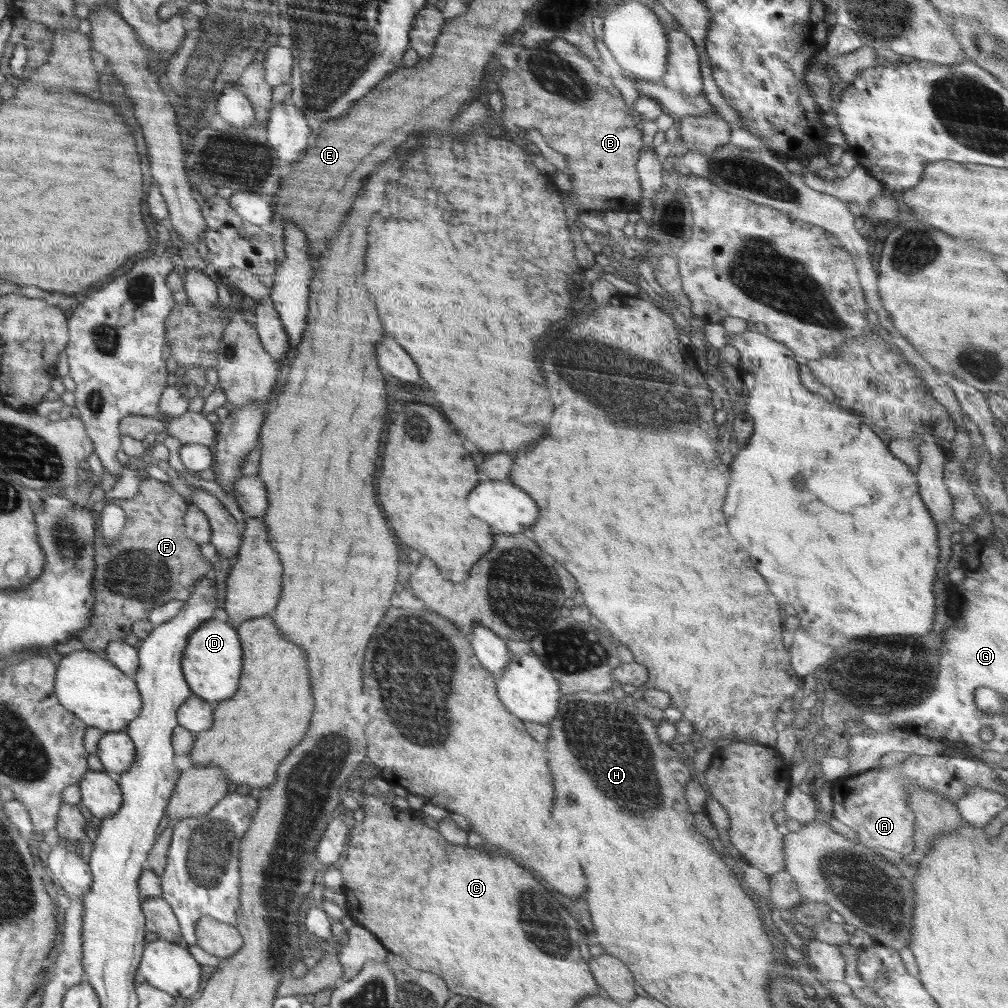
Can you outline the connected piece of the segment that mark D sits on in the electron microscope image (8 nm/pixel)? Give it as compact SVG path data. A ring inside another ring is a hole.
M212 617L189 634L181 656L181 669L192 694L216 703L230 698L240 684L243 650L235 627Z

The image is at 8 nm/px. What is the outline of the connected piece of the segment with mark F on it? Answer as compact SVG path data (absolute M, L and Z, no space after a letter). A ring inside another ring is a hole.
M146 478L138 494L124 500L138 500L142 511L124 512L124 530L111 546L105 545L100 524L96 524L95 606L89 625L78 634L88 650L101 655L111 642L124 641L136 620L149 620L151 610L165 602L186 601L195 582L213 574L213 561L200 553L200 544L186 536L184 515L190 504L170 484Z

